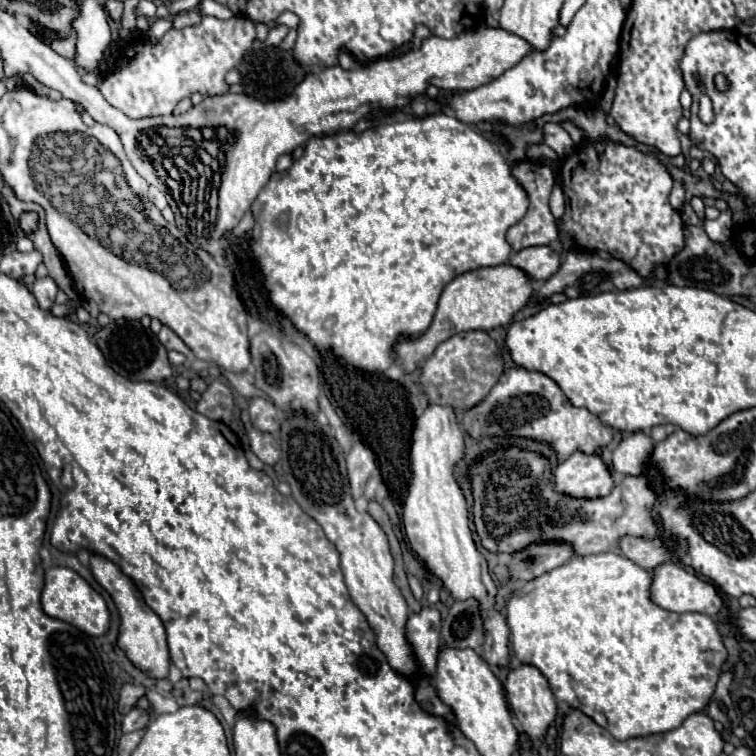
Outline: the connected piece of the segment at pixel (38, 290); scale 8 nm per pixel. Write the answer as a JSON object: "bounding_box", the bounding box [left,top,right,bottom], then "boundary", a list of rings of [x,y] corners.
{"bounding_box":[33,277,57,309],"boundary":[[[43,277],[43,279],[37,279],[35,285],[33,285],[33,295],[39,303],[41,309],[49,309],[53,303],[55,303],[55,295],[57,295],[57,285],[51,277]]]}

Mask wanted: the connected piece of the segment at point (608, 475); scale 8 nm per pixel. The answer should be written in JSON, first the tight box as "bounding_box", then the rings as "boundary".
{"bounding_box":[555,451,615,497],"boundary":[[[575,451],[555,467],[557,491],[571,497],[609,495],[615,485],[615,475],[601,455]]]}

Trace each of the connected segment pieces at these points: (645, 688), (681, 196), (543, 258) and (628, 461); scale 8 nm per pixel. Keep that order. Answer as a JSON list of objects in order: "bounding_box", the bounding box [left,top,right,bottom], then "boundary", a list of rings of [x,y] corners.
[{"bounding_box":[505,553,727,741],"boundary":[[[599,553],[599,555],[573,557],[573,559],[569,559],[569,563],[561,565],[561,567],[557,567],[557,569],[553,569],[553,571],[549,571],[549,573],[545,573],[533,581],[527,581],[511,597],[511,601],[507,603],[507,609],[505,609],[507,625],[511,629],[511,641],[513,641],[515,657],[521,663],[535,665],[547,677],[551,691],[559,701],[565,701],[571,707],[581,707],[591,719],[595,719],[597,725],[605,727],[619,741],[677,729],[689,715],[703,711],[715,693],[715,685],[717,685],[717,679],[721,675],[721,665],[727,659],[727,649],[725,649],[721,635],[717,631],[717,623],[709,615],[703,615],[703,613],[673,613],[673,611],[661,609],[659,605],[655,605],[651,601],[651,595],[649,595],[651,581],[653,581],[653,575],[649,571],[635,565],[631,559],[627,559],[621,553]]]},{"bounding_box":[669,183,685,209],"boundary":[[[675,183],[669,196],[669,202],[674,209],[681,209],[685,202],[685,190],[681,185]]]},{"bounding_box":[511,245,561,283],"boundary":[[[549,245],[527,247],[511,257],[511,265],[521,269],[535,283],[547,281],[551,275],[555,275],[557,267],[561,265],[561,257]]]},{"bounding_box":[611,433,653,475],"boundary":[[[633,433],[621,441],[621,445],[611,455],[611,467],[619,475],[641,475],[645,471],[645,459],[653,443],[645,433]]]}]

